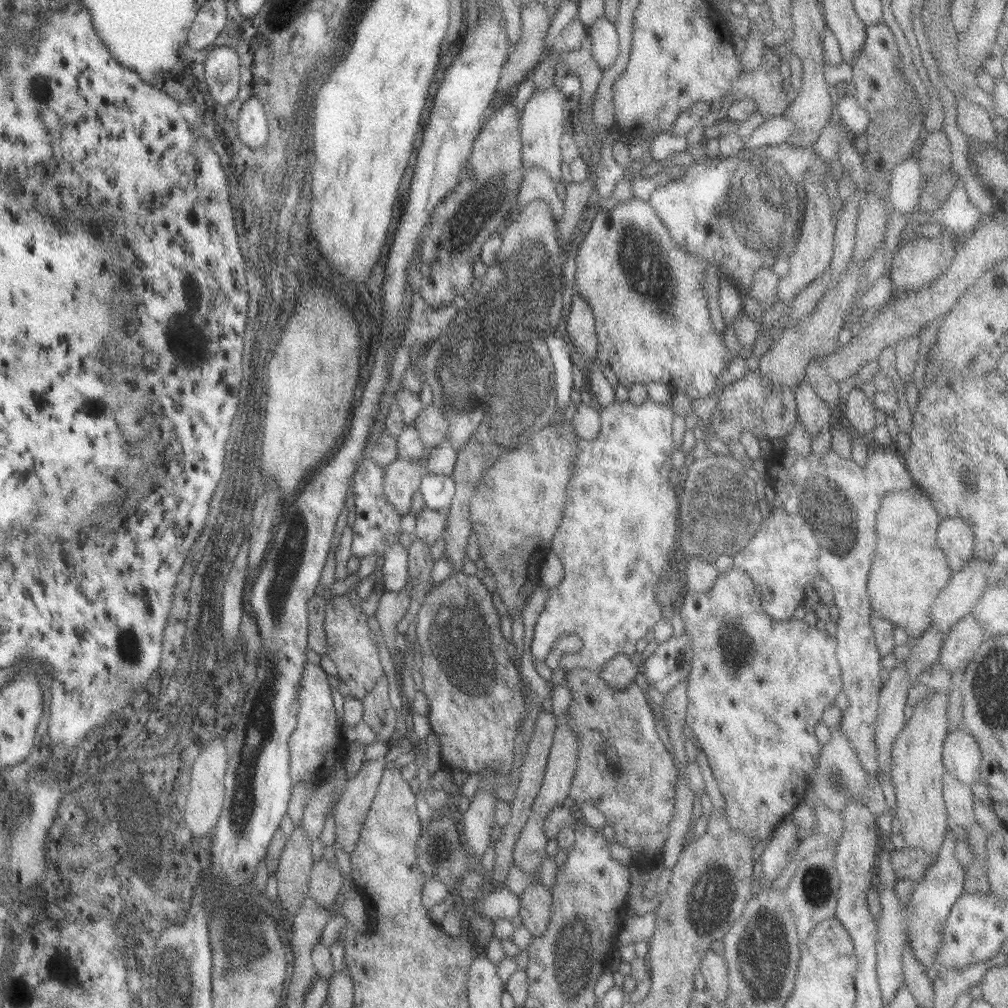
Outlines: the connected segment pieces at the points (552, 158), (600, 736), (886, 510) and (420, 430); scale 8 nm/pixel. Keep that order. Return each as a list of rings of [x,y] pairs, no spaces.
[[[554,82],[541,89],[531,93],[531,97],[523,104],[520,114],[520,143],[521,143],[521,158],[526,168],[539,168],[546,175],[551,177],[551,183],[555,184],[560,190],[562,186],[562,178],[560,166],[562,158],[559,152],[559,138],[566,133],[568,123],[563,119],[565,105],[563,104],[563,93],[561,88]]]
[[[575,668],[566,673],[562,684],[571,691],[571,701],[567,707],[569,721],[567,724],[577,732],[577,765],[572,775],[568,797],[574,804],[589,802],[604,816],[604,823],[611,826],[615,833],[614,842],[629,848],[631,861],[637,858],[655,860],[653,854],[661,853],[663,843],[667,840],[669,822],[673,814],[674,796],[678,773],[673,759],[663,747],[656,731],[657,721],[647,705],[647,695],[634,682],[624,689],[611,689],[603,682],[598,673]]]
[[[915,486],[881,496],[875,513],[877,548],[866,584],[870,609],[894,627],[901,626],[913,640],[920,637],[930,624],[934,599],[951,576],[945,554],[936,544],[940,520],[929,498]]]
[[[433,405],[423,407],[415,417],[414,425],[417,429],[417,437],[428,450],[445,441],[447,419],[441,409]]]

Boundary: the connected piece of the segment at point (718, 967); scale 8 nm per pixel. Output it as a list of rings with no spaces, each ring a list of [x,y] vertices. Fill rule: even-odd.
[[[710,949],[700,959],[699,969],[701,977],[705,981],[705,990],[710,997],[720,1004],[728,995],[728,975],[725,962],[721,956]]]

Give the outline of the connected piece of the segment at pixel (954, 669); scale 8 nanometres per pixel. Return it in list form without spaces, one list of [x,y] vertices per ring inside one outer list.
[[[967,614],[959,621],[955,621],[947,635],[942,637],[937,663],[947,673],[958,677],[967,663],[975,656],[975,651],[983,641],[983,629],[974,620],[972,614]]]

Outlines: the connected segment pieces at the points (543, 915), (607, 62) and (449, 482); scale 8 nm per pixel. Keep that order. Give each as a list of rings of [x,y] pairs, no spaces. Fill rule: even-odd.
[[[533,883],[527,885],[518,895],[519,912],[517,919],[519,925],[525,927],[525,930],[531,937],[538,938],[543,934],[549,923],[551,915],[551,894],[540,885]]]
[[[601,18],[595,20],[587,28],[587,35],[591,38],[591,57],[602,70],[613,64],[617,58],[618,40],[617,34],[609,20]]]
[[[433,473],[421,476],[418,489],[426,505],[424,508],[435,512],[445,512],[455,494],[455,484],[450,476]]]

